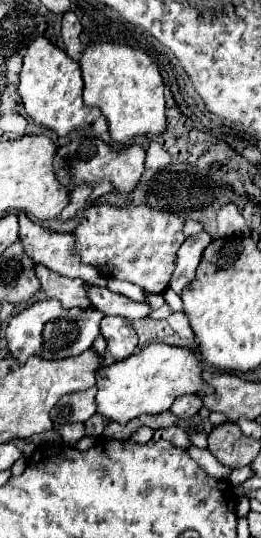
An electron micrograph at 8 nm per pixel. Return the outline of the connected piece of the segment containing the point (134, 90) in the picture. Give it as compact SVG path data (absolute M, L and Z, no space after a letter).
M91 43L85 47L79 59L79 67L83 73L83 101L85 105L95 105L101 109L109 123L109 133L117 143L131 143L137 135L159 135L165 131L165 99L163 99L163 79L159 67L153 59L139 49L119 43Z

